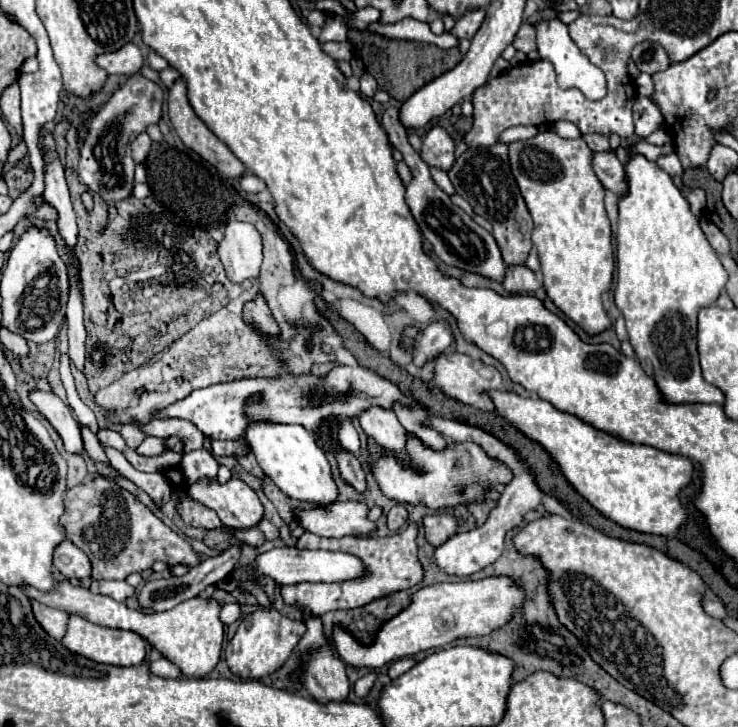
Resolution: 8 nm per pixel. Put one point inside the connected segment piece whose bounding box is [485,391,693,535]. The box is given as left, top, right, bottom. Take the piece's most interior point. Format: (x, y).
(636, 486)

